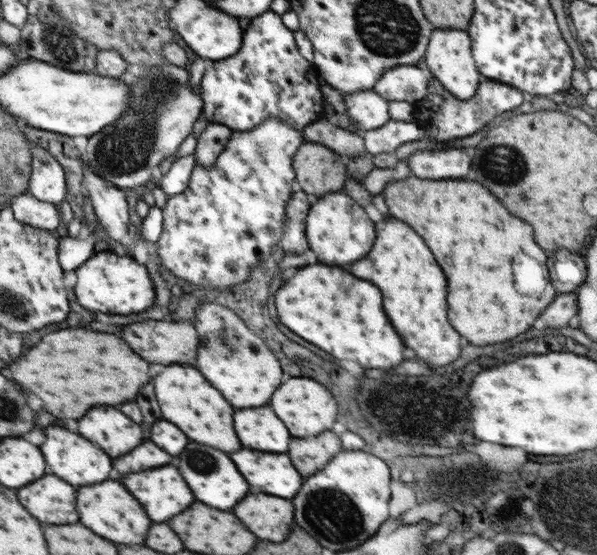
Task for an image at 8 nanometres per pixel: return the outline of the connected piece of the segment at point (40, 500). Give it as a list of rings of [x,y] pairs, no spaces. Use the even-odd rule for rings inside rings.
[[[55,475],[41,477],[41,481],[33,481],[33,485],[17,489],[17,493],[21,493],[25,509],[29,509],[33,517],[41,517],[45,523],[65,525],[79,521],[75,511],[75,487]]]

